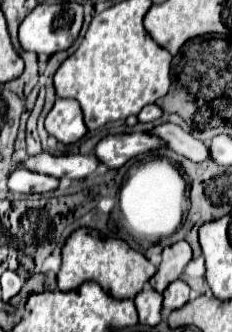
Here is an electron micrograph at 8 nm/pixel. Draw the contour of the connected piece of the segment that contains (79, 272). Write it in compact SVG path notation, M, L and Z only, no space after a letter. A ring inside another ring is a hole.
M91 228L75 230L63 246L63 264L59 270L59 290L69 292L83 282L97 282L113 298L135 298L155 274L155 266L139 252L129 248L127 242L107 238Z

